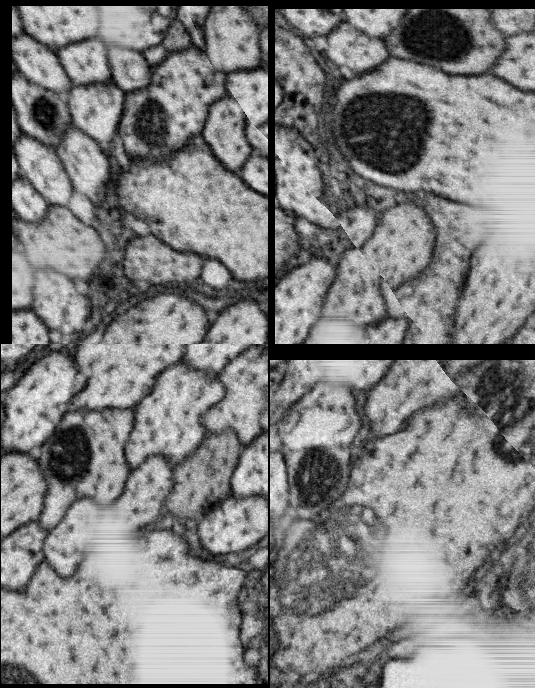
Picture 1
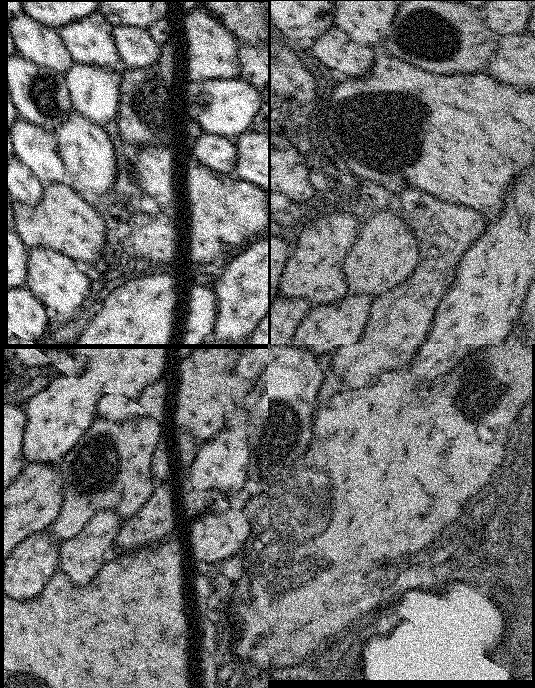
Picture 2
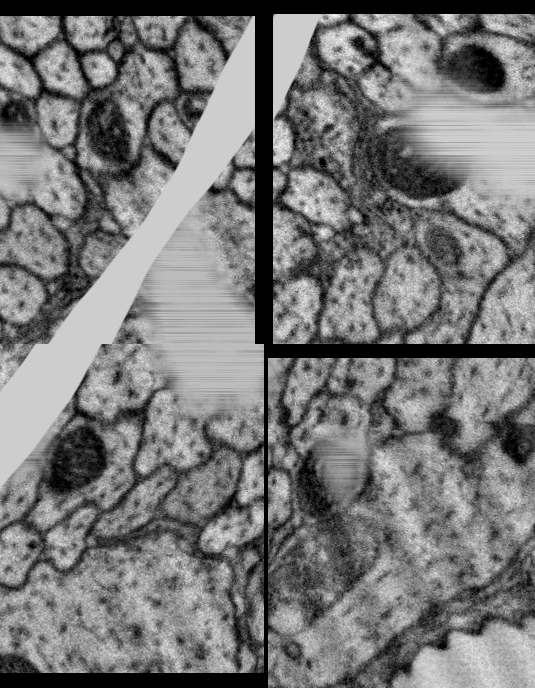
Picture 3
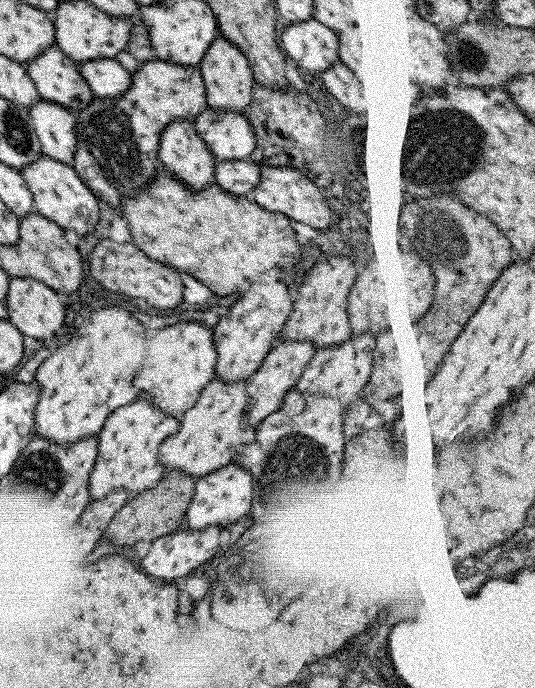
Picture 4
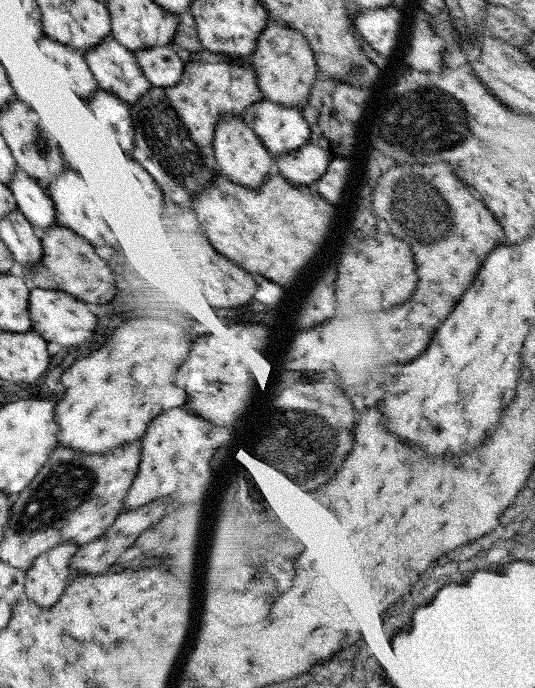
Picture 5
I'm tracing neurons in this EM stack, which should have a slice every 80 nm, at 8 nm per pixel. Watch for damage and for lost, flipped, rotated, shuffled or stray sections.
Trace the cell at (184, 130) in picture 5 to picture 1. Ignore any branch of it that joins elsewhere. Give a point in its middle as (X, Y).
(156, 121)

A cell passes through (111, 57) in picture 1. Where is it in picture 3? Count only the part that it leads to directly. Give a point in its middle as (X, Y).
(100, 70)

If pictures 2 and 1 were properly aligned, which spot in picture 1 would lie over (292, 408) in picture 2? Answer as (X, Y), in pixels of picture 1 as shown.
(336, 455)

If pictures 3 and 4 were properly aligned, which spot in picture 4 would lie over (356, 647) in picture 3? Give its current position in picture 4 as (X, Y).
(335, 620)

